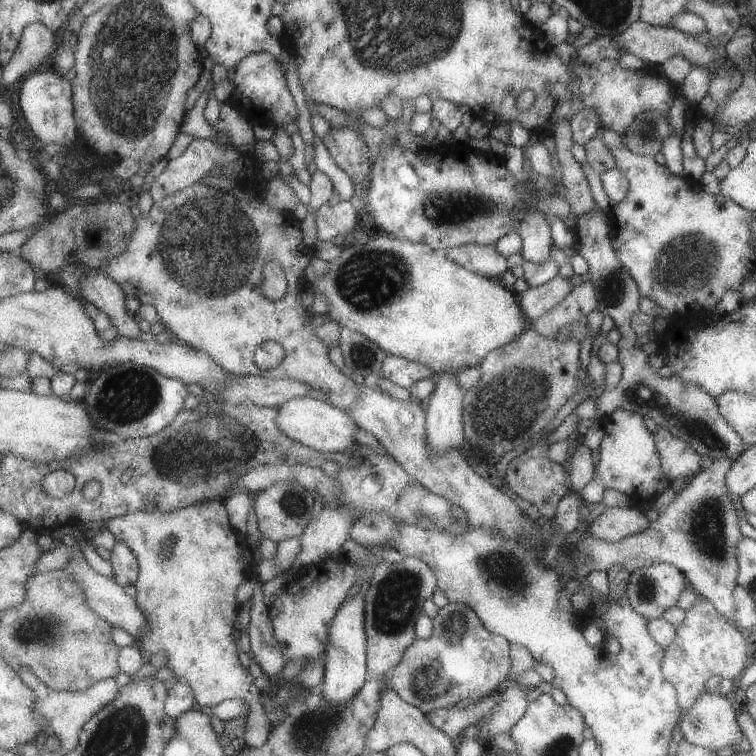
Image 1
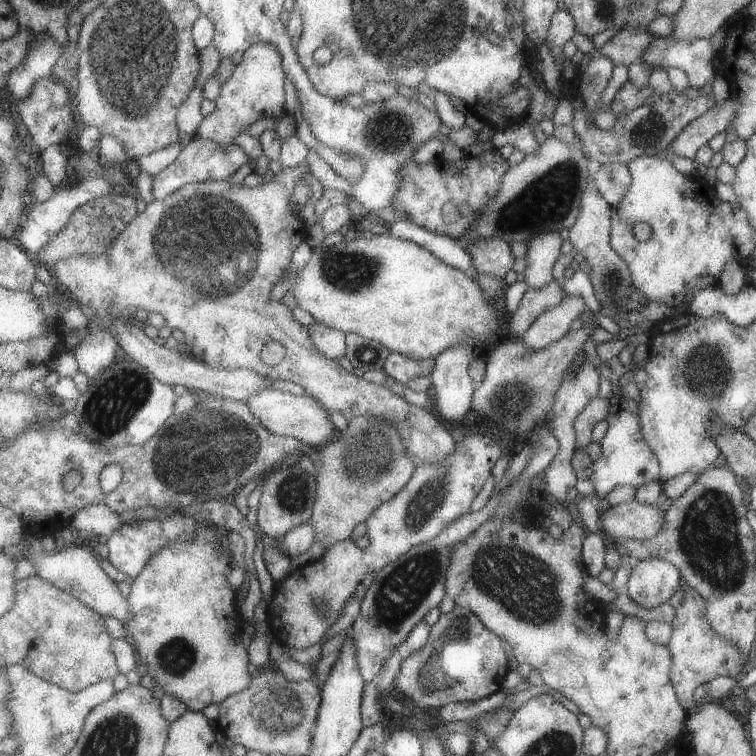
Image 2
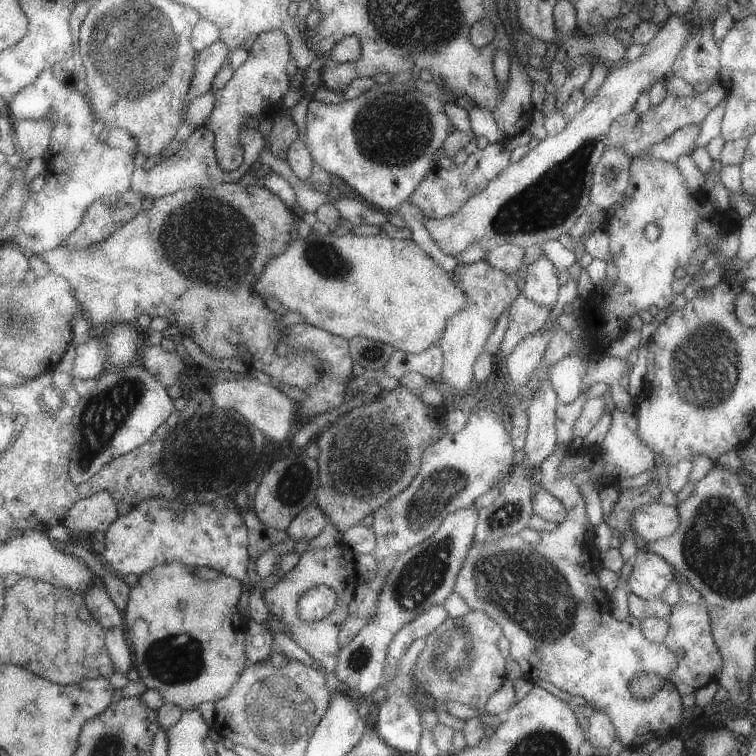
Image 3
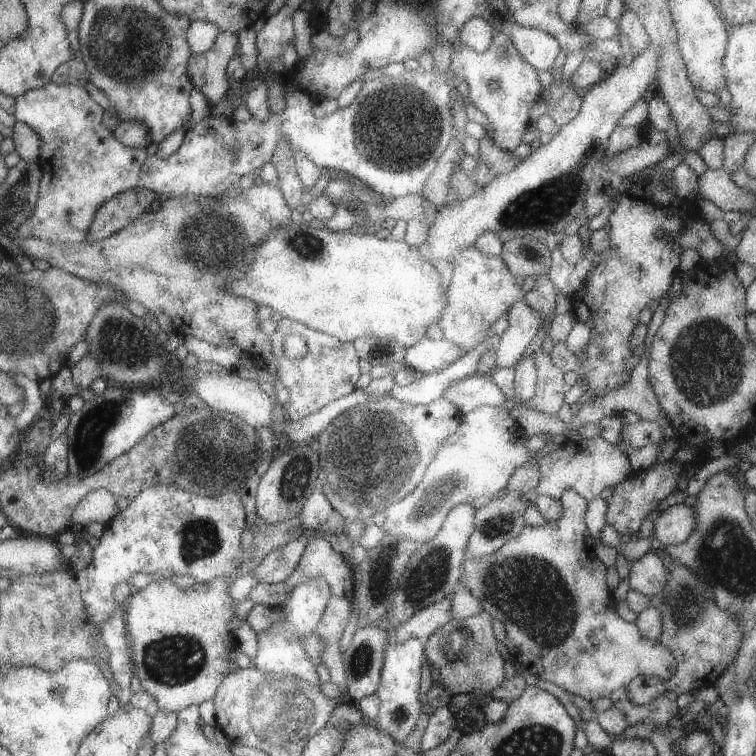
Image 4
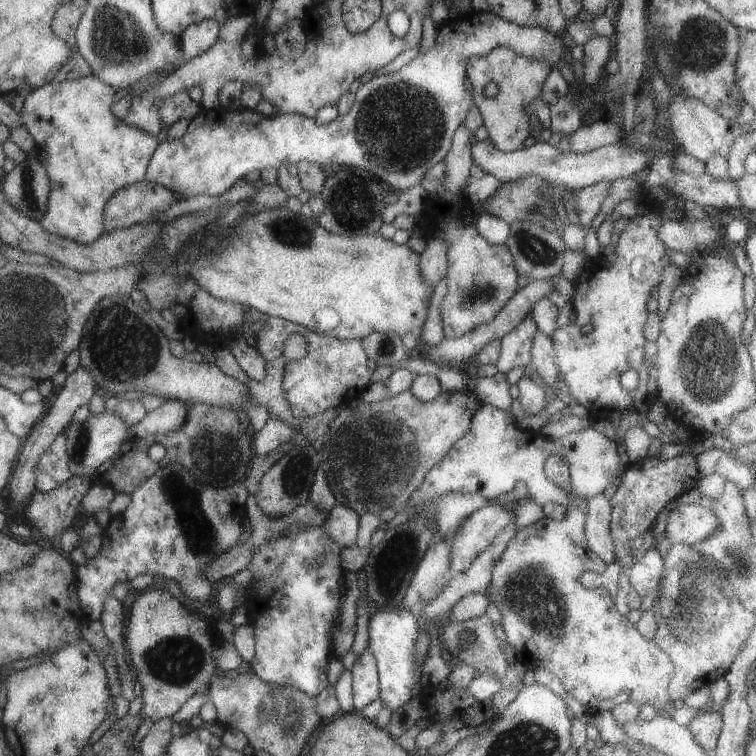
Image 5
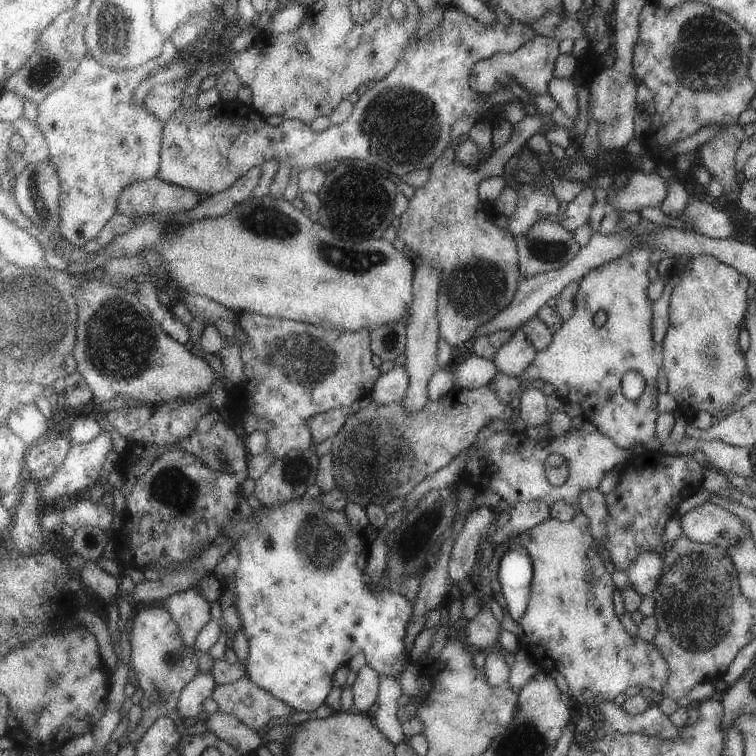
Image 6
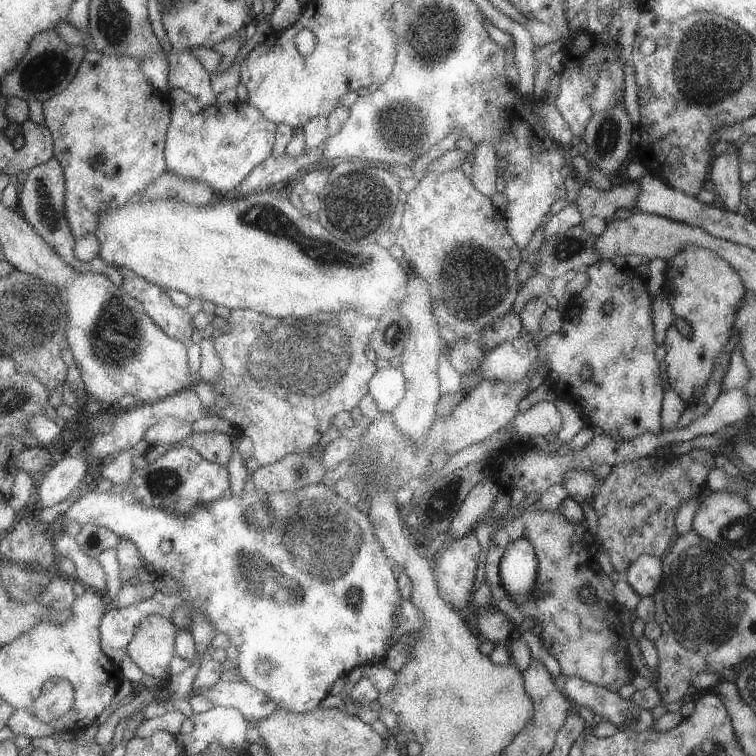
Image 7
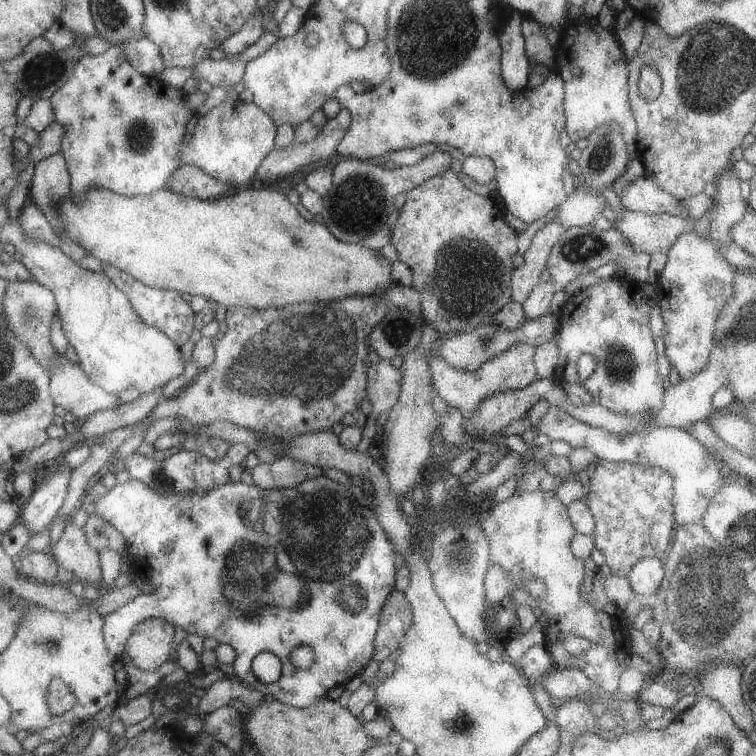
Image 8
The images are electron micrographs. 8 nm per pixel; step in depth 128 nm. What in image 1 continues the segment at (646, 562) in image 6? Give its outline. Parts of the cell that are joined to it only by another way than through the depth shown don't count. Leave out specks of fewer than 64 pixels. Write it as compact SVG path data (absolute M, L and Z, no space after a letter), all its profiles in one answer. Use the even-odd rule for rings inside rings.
M658 563L641 566L629 573L624 595L628 598L633 612L645 619L659 619L667 608L676 606L679 595L685 589L688 589L686 580L675 566Z

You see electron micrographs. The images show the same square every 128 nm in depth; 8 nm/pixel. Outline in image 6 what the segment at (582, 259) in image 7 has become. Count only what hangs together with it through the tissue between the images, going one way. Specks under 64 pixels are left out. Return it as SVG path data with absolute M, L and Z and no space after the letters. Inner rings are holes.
M545 218L535 221L514 241L518 271L525 277L561 268L580 249L569 231Z

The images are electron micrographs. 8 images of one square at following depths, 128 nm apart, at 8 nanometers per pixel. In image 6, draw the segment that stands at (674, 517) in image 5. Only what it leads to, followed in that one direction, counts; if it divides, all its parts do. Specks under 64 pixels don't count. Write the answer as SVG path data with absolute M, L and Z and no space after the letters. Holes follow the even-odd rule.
M705 501L695 508L690 509L678 518L680 534L688 541L711 545L723 550L729 545L734 545L740 538L747 535L750 538L747 525L741 519L716 504Z

